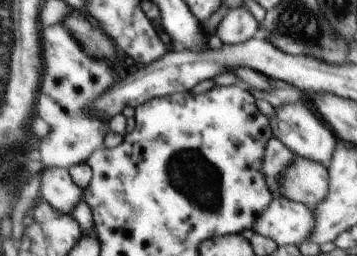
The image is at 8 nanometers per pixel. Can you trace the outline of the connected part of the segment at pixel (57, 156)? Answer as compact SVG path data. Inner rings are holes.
M59 23L42 30L42 59L45 62L43 84L36 102L37 114L51 125L51 132L40 142L36 156L48 168L71 168L87 163L94 150L104 146L107 121L93 118L90 108L99 94L103 94L116 84L112 64L90 57L80 42Z

